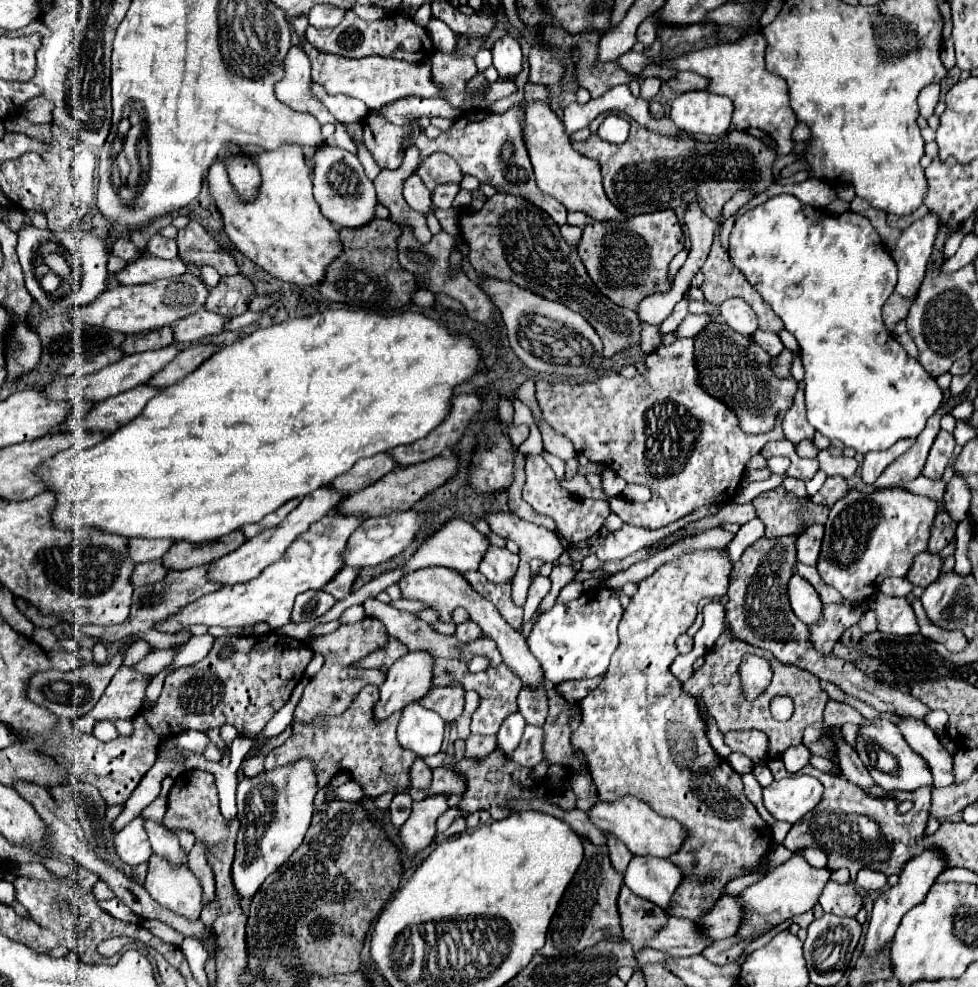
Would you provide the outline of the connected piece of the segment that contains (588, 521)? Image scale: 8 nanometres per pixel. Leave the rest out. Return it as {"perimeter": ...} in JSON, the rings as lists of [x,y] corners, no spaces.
{"perimeter":[[[527,456],[525,462],[525,472],[527,472],[527,482],[523,486],[523,500],[533,506],[535,512],[547,514],[553,518],[557,524],[557,530],[565,534],[565,540],[569,544],[583,542],[597,534],[597,530],[605,524],[605,520],[610,514],[609,504],[602,500],[589,500],[589,498],[577,498],[575,494],[563,490],[551,470],[551,466],[541,458],[541,456]]]}

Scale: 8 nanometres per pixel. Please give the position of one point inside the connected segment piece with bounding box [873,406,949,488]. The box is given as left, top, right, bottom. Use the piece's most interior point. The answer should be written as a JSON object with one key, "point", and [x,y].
{"point":[909,466]}

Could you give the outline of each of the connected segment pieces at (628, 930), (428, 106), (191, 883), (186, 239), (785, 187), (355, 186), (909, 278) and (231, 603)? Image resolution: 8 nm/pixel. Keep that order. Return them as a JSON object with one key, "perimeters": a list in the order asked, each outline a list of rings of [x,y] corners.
{"perimeters":[[[[621,888],[619,894],[619,914],[623,926],[623,938],[633,944],[635,952],[647,948],[647,942],[655,938],[667,926],[667,912],[657,908],[657,904],[649,900],[641,900],[629,888]]],[[[411,96],[409,100],[399,100],[397,104],[389,104],[389,108],[381,108],[383,116],[397,126],[409,124],[413,120],[419,120],[423,116],[427,118],[449,118],[449,120],[457,120],[457,116],[461,116],[461,112],[457,108],[453,108],[449,102],[441,100],[417,100],[415,96]]],[[[161,856],[149,858],[145,890],[157,904],[185,916],[191,922],[197,920],[203,910],[203,888],[199,880],[189,872],[187,866],[169,868]]],[[[191,220],[185,228],[179,230],[177,246],[179,256],[195,266],[209,264],[221,276],[239,272],[235,258],[227,250],[223,250],[223,246],[219,246],[217,240],[197,220]]],[[[809,176],[805,182],[799,182],[799,184],[793,184],[793,182],[785,184],[785,178],[779,178],[765,194],[749,200],[746,205],[738,210],[734,215],[735,219],[745,214],[747,210],[753,209],[755,204],[759,204],[759,202],[763,202],[775,194],[781,194],[781,192],[789,192],[789,194],[797,196],[801,202],[807,202],[807,204],[817,206],[817,208],[825,208],[831,200],[835,200],[835,190],[831,186],[827,186],[825,182],[817,180],[815,176]]],[[[321,144],[313,150],[311,160],[313,160],[313,194],[323,216],[339,228],[359,228],[359,224],[367,224],[375,216],[373,208],[377,204],[377,196],[373,182],[367,180],[359,158],[335,144]]],[[[927,214],[925,218],[913,222],[907,230],[903,230],[893,250],[893,260],[899,270],[899,282],[895,290],[909,300],[917,296],[917,290],[927,270],[937,230],[939,230],[937,216]]],[[[333,512],[325,516],[325,520],[319,520],[301,536],[301,540],[293,542],[293,548],[285,552],[281,560],[275,564],[269,564],[257,578],[233,586],[223,586],[217,592],[205,594],[197,602],[183,608],[177,616],[169,616],[165,624],[159,624],[157,630],[161,632],[179,632],[191,624],[205,624],[205,626],[247,626],[265,620],[273,630],[285,626],[291,622],[291,610],[293,600],[297,594],[307,590],[323,590],[329,580],[335,578],[335,574],[343,568],[341,552],[347,546],[349,536],[365,522],[363,516],[345,516],[341,512]]]]}

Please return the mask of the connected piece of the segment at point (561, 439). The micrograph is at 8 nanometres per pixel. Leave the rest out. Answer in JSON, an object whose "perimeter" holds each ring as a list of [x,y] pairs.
{"perimeter":[[[541,420],[541,434],[543,434],[543,446],[547,452],[551,452],[553,456],[557,456],[565,462],[577,458],[573,444],[569,444],[569,440],[565,440],[565,436],[557,436],[549,426],[545,426],[545,420]]]}

